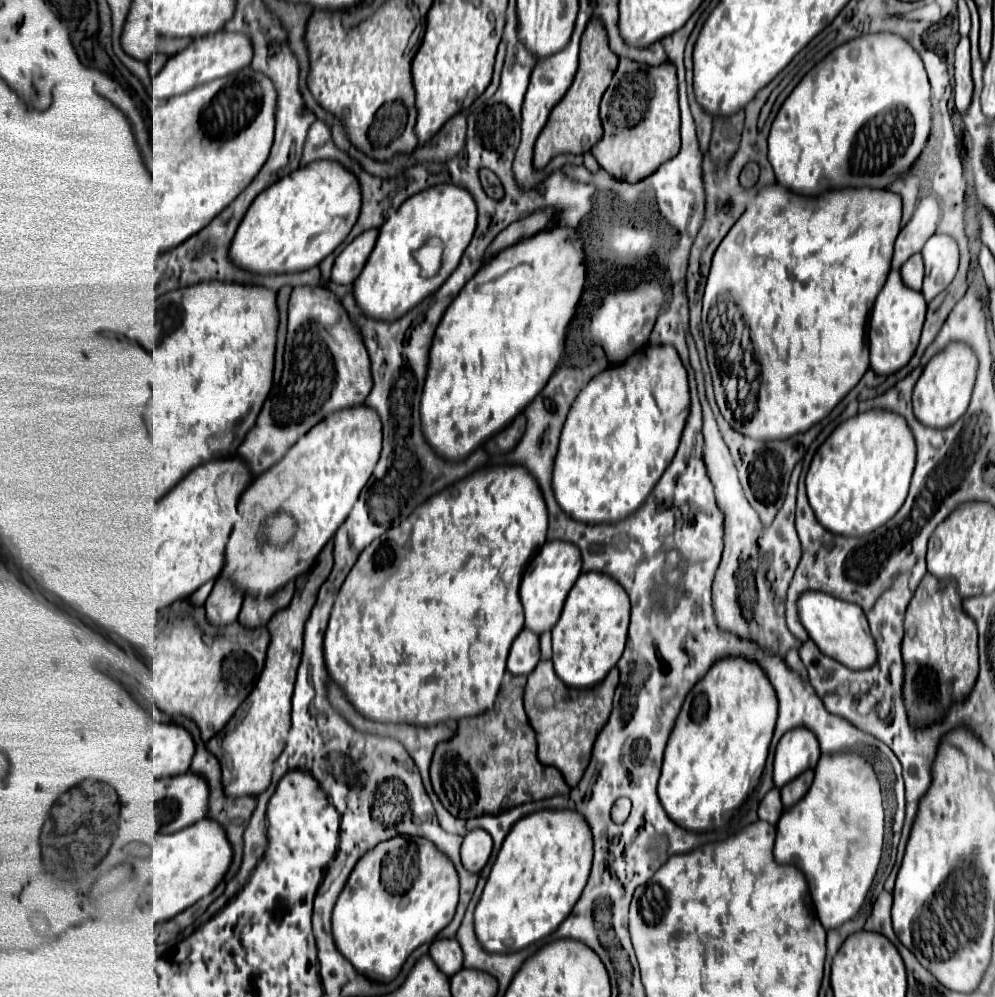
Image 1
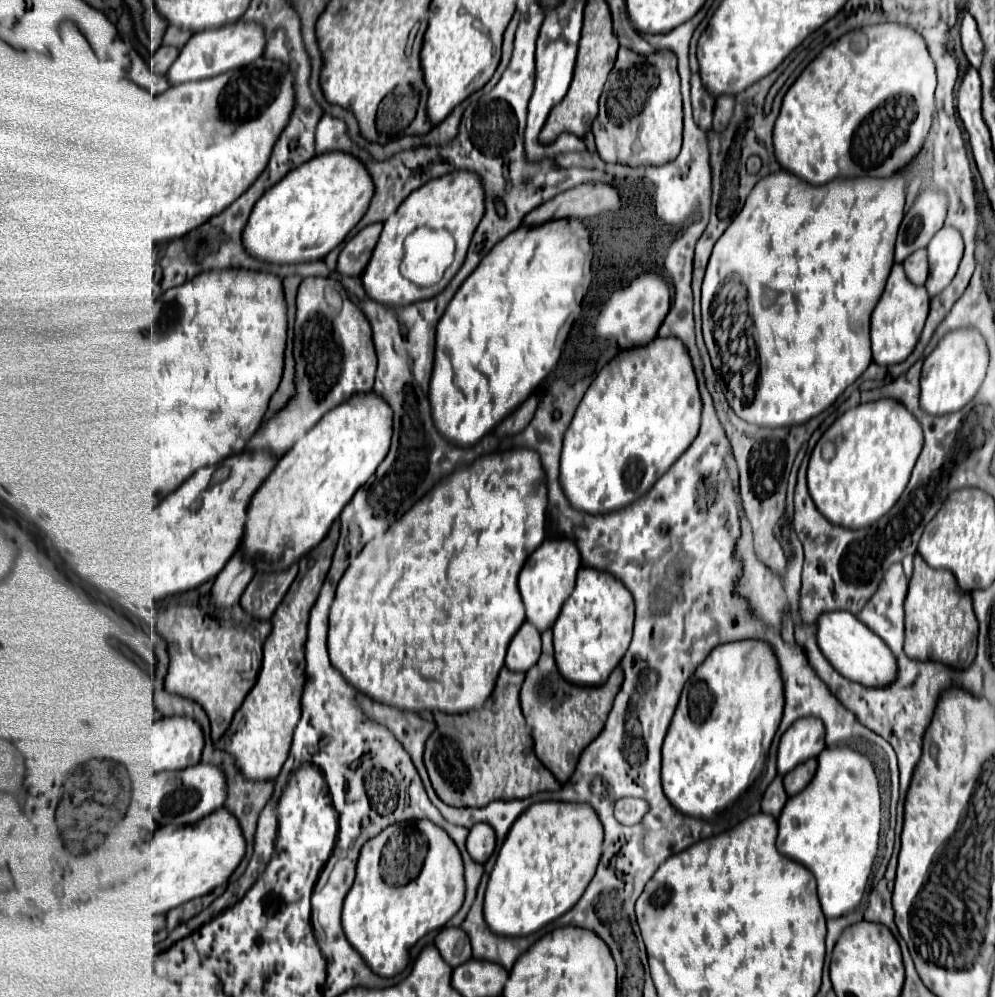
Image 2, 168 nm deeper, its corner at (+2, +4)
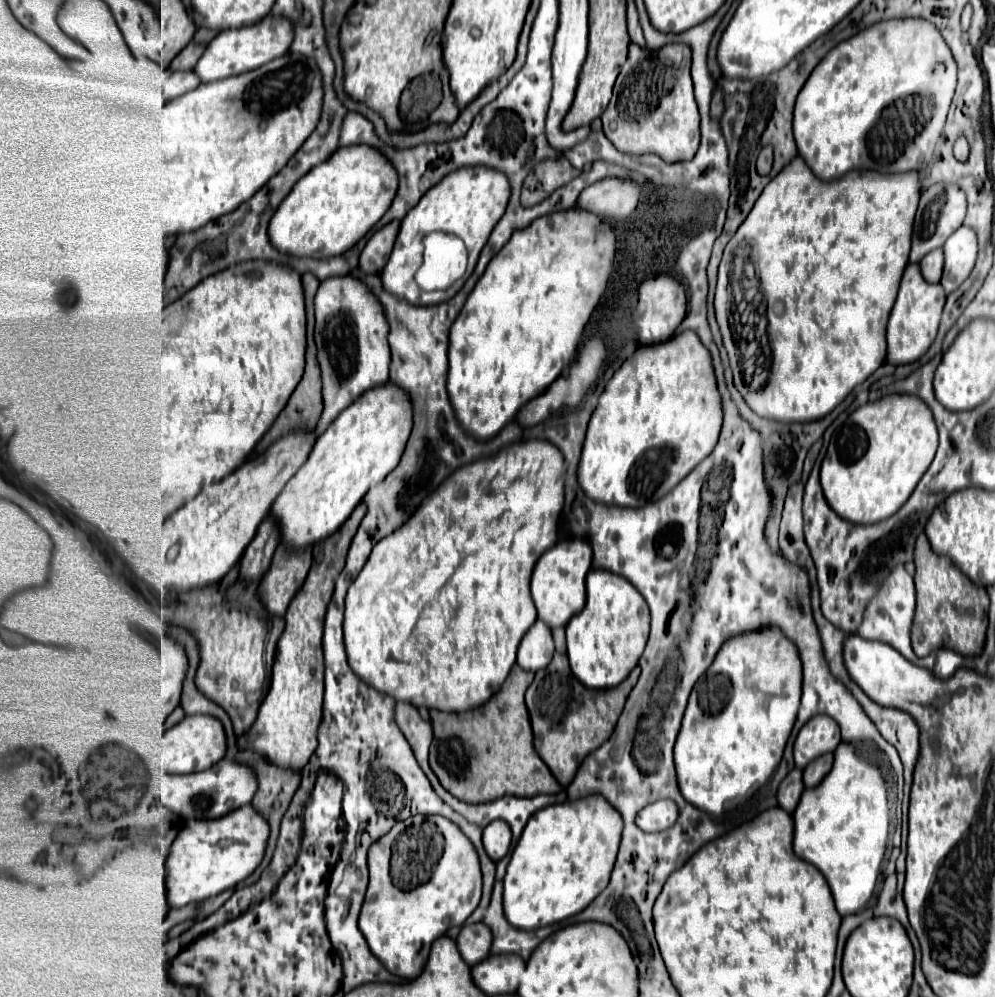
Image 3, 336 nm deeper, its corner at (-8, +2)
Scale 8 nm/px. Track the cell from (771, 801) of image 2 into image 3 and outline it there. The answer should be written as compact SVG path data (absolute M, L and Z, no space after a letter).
M794 768L780 784L778 788L778 806L784 808L788 814L794 812L794 808L798 806L798 800L804 792L804 786L802 786L802 770Z

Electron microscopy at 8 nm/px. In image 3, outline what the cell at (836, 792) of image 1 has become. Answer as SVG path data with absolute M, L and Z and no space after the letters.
M841 740L834 752L834 766L830 774L814 790L804 790L792 816L794 852L798 858L814 864L824 874L826 882L830 884L838 914L848 916L862 910L874 892L888 838L888 798L880 770L874 764L862 760L852 744Z

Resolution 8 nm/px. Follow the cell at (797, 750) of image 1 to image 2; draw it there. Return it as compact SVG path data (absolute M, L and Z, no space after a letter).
M800 718L782 736L778 746L778 774L784 776L808 758L816 758L824 744L824 724L820 718Z

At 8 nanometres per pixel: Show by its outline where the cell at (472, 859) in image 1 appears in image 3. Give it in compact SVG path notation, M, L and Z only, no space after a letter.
M494 820L490 822L484 832L482 832L482 844L484 844L484 850L486 854L498 862L500 858L506 856L508 848L510 848L510 840L512 840L512 834L510 834L510 828L506 826L506 822L502 820Z

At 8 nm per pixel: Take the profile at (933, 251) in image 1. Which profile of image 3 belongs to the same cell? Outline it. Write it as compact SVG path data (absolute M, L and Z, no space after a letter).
M960 226L946 240L944 244L946 262L944 262L944 274L940 280L946 294L954 292L970 276L970 270L974 268L974 262L976 262L976 252L978 252L976 234L968 226Z

